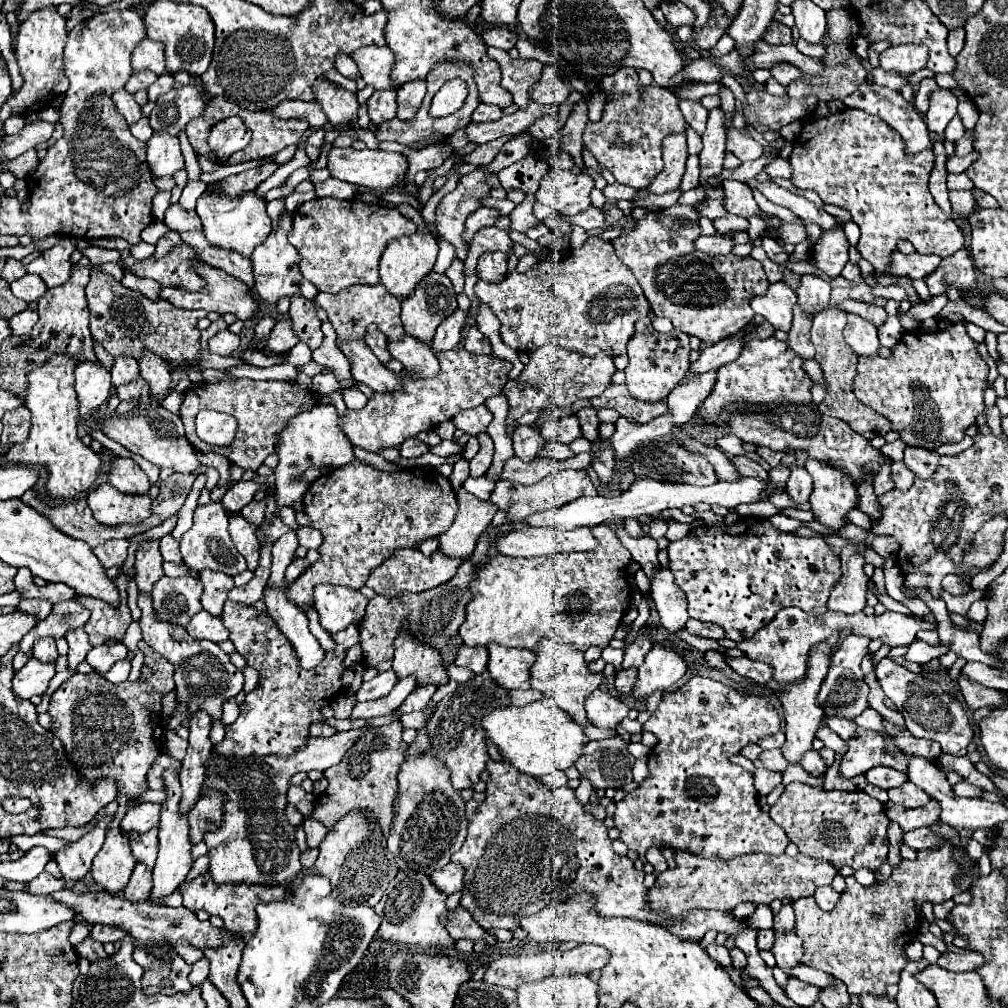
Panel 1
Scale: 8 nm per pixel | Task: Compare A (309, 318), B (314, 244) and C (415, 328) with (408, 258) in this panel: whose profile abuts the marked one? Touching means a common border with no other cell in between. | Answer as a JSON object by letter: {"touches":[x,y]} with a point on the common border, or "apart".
{"A":"apart","B":{"touches":[384,250]},"C":{"touches":[418,286]}}

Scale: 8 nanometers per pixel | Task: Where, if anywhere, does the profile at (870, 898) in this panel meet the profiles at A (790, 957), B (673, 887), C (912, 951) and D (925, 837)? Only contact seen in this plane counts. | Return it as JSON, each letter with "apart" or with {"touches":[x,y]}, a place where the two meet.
{"A":{"touches":[801,945]},"B":{"touches":[802,897]},"C":{"touches":[905,951]},"D":{"touches":[930,847]}}

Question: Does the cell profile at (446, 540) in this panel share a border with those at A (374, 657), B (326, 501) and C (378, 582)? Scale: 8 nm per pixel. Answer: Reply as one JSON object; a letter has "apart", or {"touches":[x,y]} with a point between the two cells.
{"A":{"touches":[476,544]},"B":{"touches":[454,516]},"C":{"touches":[448,556]}}

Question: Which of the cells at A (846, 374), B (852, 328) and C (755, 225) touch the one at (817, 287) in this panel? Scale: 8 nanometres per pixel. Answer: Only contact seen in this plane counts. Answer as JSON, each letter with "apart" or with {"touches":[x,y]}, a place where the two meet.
{"A":{"touches":[829,300]},"B":"apart","C":"apart"}

